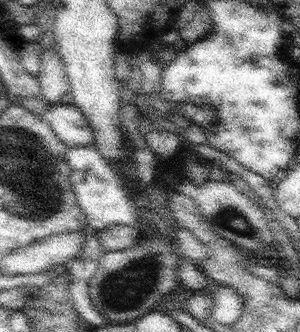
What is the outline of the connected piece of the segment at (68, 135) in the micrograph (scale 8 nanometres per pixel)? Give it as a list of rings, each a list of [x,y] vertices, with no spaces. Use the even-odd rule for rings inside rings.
[[[74,103],[59,104],[43,115],[68,148],[94,142],[94,130],[84,112]]]

